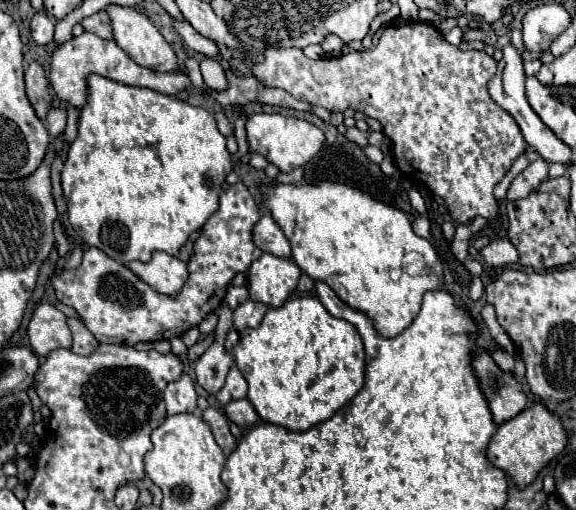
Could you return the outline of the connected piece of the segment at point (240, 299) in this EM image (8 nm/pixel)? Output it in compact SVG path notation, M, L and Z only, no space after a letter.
M229 285L227 287L227 295L225 295L225 303L229 305L229 309L235 311L237 305L245 303L249 299L249 293L247 293L247 287L235 287L235 285Z

